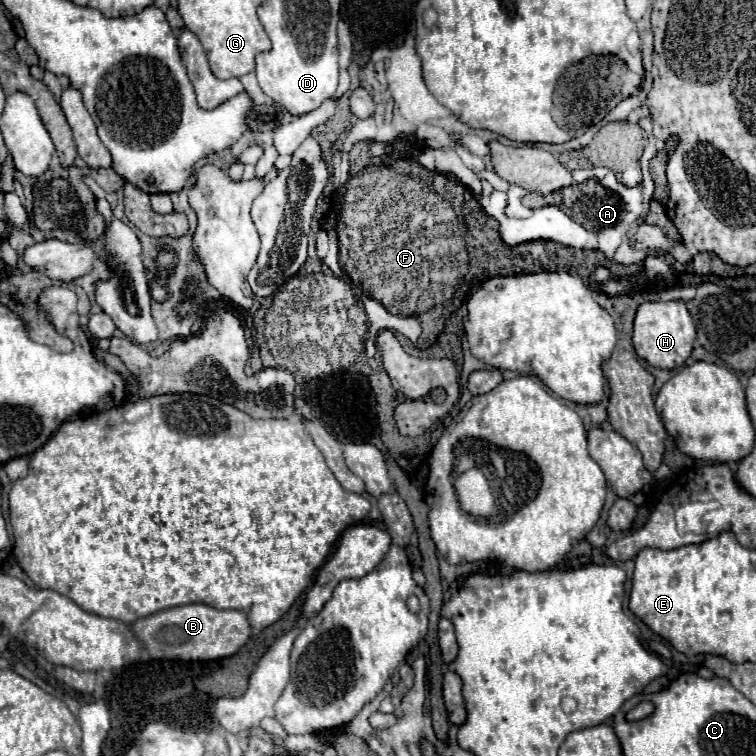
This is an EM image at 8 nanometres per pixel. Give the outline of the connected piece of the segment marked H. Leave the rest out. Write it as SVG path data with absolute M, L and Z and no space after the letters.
M648 301L642 303L634 319L632 345L640 359L658 369L678 369L686 363L696 341L696 327L684 301Z

